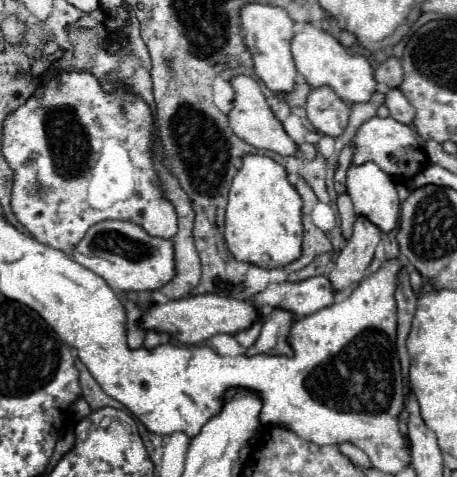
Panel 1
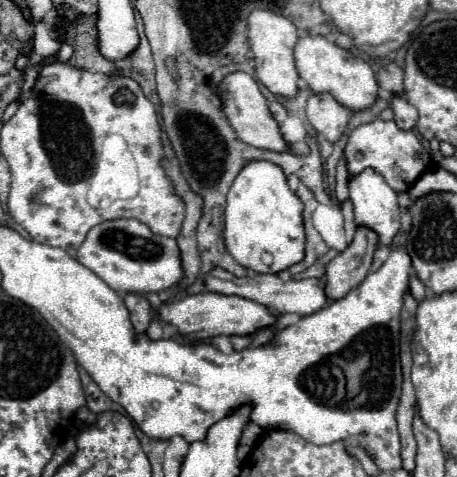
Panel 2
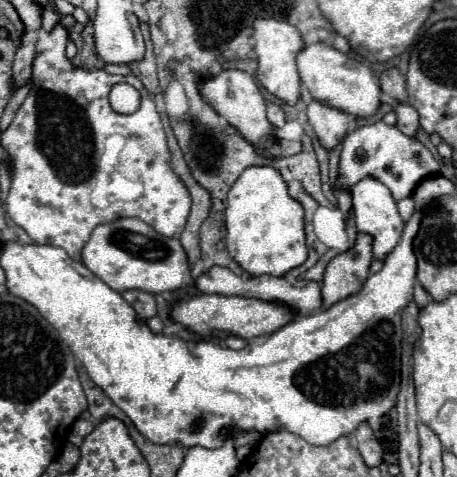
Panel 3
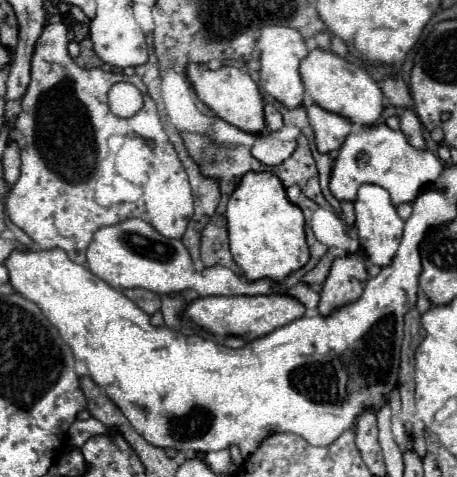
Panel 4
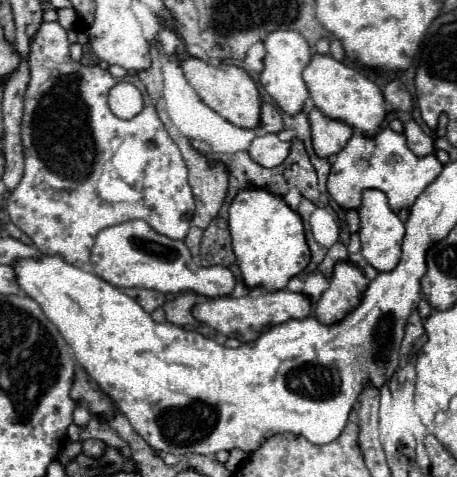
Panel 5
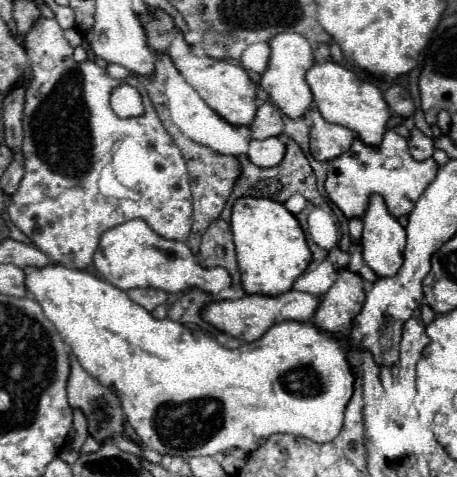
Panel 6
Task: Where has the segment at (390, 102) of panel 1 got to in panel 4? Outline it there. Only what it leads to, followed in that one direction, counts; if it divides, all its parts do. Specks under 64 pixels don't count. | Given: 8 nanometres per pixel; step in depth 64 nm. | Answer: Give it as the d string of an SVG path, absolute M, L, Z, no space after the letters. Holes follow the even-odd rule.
M404 110L404 114L400 116L400 130L404 132L404 136L408 138L408 142L414 148L426 150L426 142L424 142L424 136L422 136L422 124L412 110Z

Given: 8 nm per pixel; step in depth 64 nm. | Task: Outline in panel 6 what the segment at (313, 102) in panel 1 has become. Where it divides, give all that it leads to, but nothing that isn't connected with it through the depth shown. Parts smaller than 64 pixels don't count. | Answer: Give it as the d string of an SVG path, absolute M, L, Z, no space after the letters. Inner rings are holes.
M316 108L310 110L310 116L312 116L310 154L318 162L332 160L332 158L344 154L352 146L352 142L356 140L356 134L352 130L326 122Z

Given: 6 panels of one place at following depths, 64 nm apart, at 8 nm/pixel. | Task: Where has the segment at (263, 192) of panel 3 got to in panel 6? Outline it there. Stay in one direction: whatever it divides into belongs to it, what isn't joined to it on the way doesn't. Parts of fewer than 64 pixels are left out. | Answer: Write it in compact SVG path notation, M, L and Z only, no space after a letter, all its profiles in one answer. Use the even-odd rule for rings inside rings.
M252 196L240 198L234 204L230 224L238 254L242 288L246 294L284 294L312 262L312 254L306 246L306 238L298 220L280 202Z

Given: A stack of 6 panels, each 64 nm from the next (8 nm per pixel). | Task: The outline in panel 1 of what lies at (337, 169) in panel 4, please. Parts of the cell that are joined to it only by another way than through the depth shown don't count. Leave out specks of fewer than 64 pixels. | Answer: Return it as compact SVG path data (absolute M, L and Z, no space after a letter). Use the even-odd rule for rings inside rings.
M378 116L370 118L358 128L352 144L356 144L356 156L352 156L352 164L360 166L366 162L374 162L398 184L406 184L428 164L428 156L420 146L416 134L412 132L412 128L396 122L394 118L378 118Z

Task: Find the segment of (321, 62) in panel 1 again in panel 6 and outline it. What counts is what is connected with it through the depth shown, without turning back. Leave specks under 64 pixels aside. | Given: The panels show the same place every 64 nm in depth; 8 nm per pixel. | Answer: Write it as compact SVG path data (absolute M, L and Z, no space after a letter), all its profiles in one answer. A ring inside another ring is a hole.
M336 62L314 64L306 72L306 82L314 94L314 104L318 106L324 120L350 128L352 132L358 134L358 138L364 144L372 148L380 146L380 140L384 138L384 132L386 132L386 122L390 120L392 114L388 104L384 102L382 92L374 84L360 80L352 70L342 68Z

